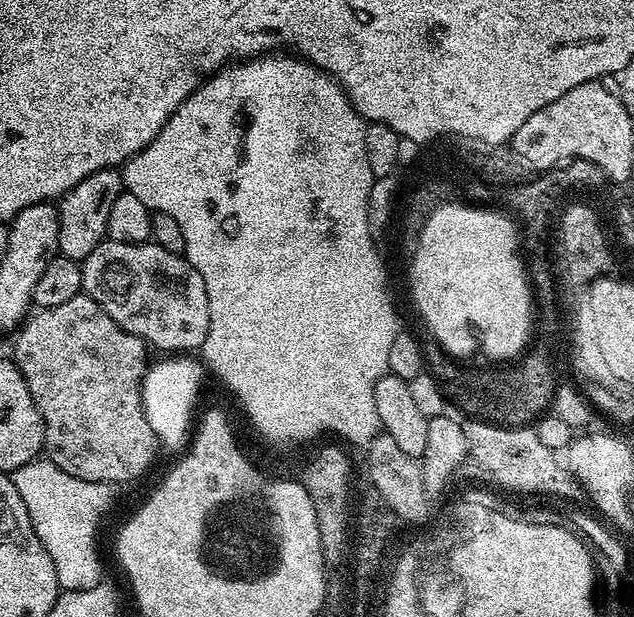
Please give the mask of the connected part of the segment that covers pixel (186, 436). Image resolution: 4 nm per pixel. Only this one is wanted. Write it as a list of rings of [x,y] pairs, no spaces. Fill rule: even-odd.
[[[169,355],[150,364],[142,383],[142,410],[160,444],[176,453],[182,452],[192,440],[195,405],[203,383],[204,364],[191,355]]]

